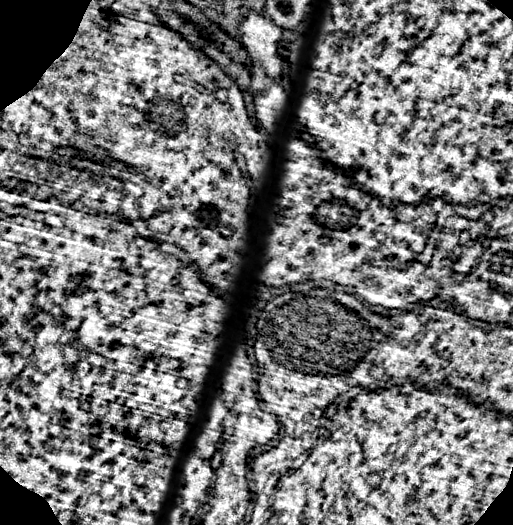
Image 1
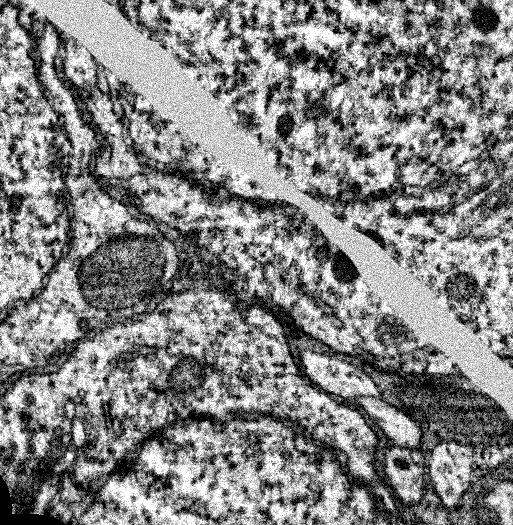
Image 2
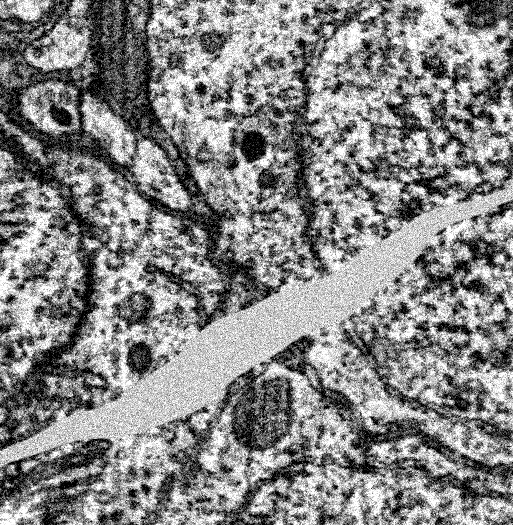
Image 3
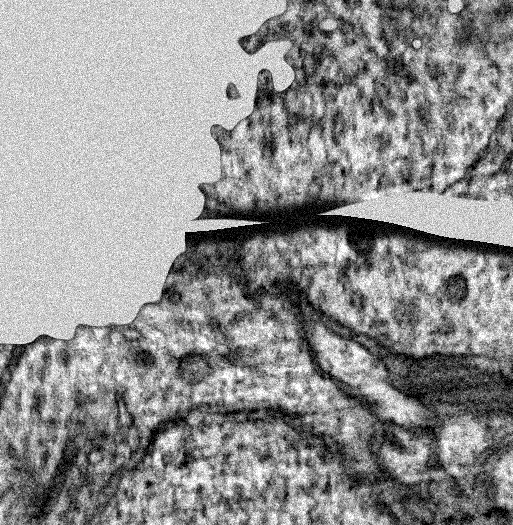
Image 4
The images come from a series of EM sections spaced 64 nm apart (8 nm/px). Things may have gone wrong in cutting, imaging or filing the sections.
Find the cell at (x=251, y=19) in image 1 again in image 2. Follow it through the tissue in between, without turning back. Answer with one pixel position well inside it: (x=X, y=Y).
(x=400, y=428)

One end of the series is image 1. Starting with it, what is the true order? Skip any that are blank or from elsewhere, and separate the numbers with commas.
1, 2, 4, 3

